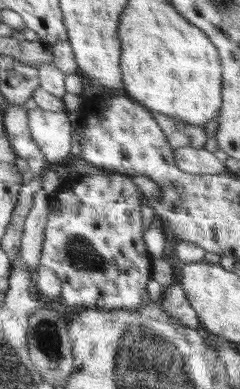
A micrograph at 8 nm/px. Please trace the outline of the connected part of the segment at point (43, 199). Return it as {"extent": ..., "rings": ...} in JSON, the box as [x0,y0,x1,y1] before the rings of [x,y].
{"extent":[19,188,50,273],"rings":[[[42,188],[34,194],[32,208],[25,218],[19,252],[24,266],[28,268],[30,273],[41,265],[41,250],[48,213],[50,213],[50,195]]]}

